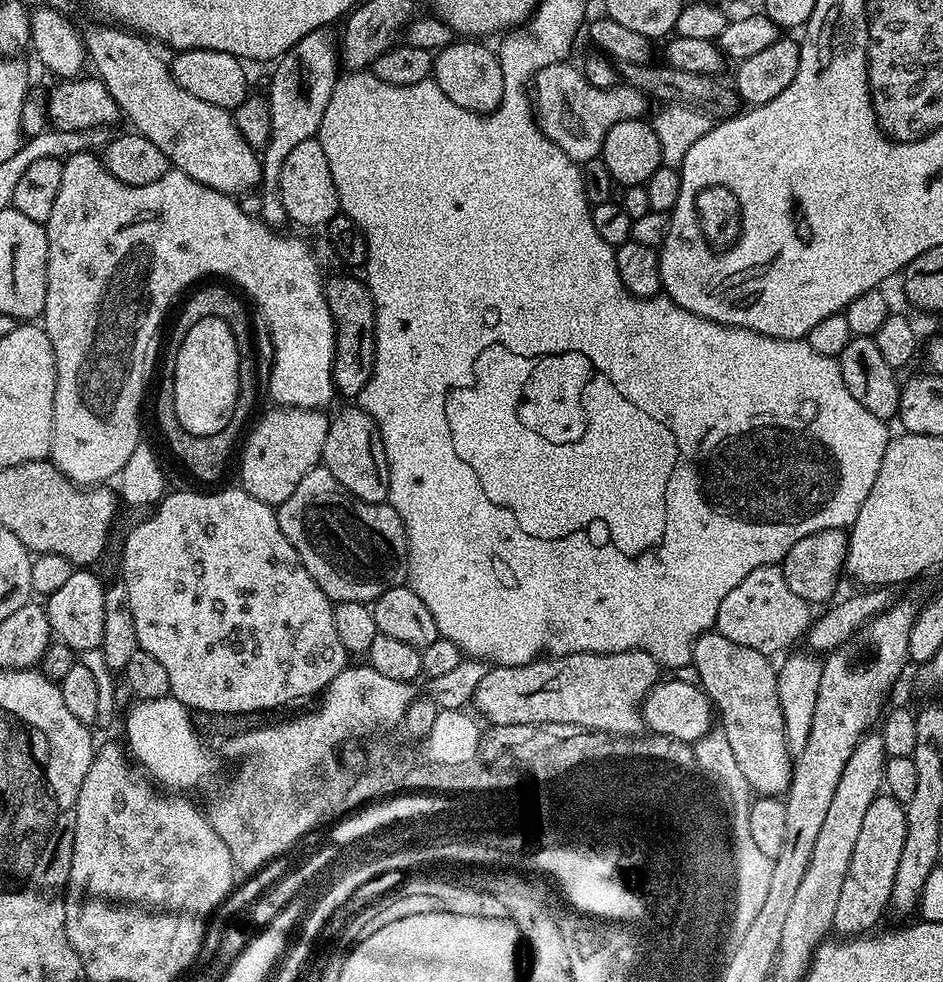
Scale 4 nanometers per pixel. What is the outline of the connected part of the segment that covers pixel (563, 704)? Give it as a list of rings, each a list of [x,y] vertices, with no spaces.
[[[572,652],[568,656],[554,656],[551,658],[541,658],[539,660],[531,660],[523,666],[499,666],[489,667],[486,678],[482,678],[482,682],[478,682],[478,690],[474,690],[472,695],[472,704],[482,715],[488,719],[489,725],[493,724],[545,724],[546,722],[570,722],[578,726],[586,726],[590,730],[598,730],[601,734],[609,734],[618,736],[617,738],[631,738],[641,735],[645,731],[644,714],[642,705],[646,694],[661,679],[662,668],[657,664],[656,659],[645,652]]]

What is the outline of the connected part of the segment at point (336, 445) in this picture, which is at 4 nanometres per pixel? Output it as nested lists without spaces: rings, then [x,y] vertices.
[[[358,406],[344,408],[341,412],[331,413],[326,430],[326,446],[322,457],[323,467],[338,478],[338,482],[354,498],[367,504],[383,504],[388,499],[390,470],[386,450],[382,446],[380,427]]]

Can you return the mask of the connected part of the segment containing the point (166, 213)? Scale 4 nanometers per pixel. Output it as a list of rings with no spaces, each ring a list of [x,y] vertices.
[[[95,151],[79,152],[63,161],[62,183],[58,186],[58,198],[54,198],[54,210],[50,210],[50,218],[46,225],[48,234],[48,269],[46,270],[46,306],[42,317],[42,327],[50,338],[50,346],[56,359],[56,389],[54,390],[54,410],[52,411],[52,451],[50,459],[64,477],[81,486],[100,486],[108,479],[119,477],[123,466],[129,461],[134,448],[141,444],[140,436],[140,403],[144,400],[144,379],[148,376],[148,368],[156,368],[156,331],[172,304],[172,299],[179,292],[187,293],[197,282],[205,278],[223,278],[231,282],[249,301],[256,303],[258,311],[264,315],[268,323],[268,332],[272,335],[272,373],[268,376],[268,392],[277,405],[286,408],[327,409],[332,396],[337,395],[332,381],[332,367],[336,353],[336,327],[330,314],[330,306],[324,297],[325,277],[322,268],[315,261],[313,249],[300,240],[287,240],[275,228],[269,228],[259,216],[248,217],[242,214],[239,203],[231,195],[220,193],[210,186],[200,185],[194,178],[177,170],[170,170],[158,184],[146,186],[130,186],[126,182],[118,182],[110,170],[104,168],[103,159]]]

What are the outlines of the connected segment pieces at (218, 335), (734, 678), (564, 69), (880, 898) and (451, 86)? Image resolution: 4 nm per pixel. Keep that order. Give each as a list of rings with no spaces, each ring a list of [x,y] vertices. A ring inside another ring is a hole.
[[[207,316],[201,320],[191,321],[187,325],[184,337],[180,340],[180,349],[175,349],[174,355],[178,358],[176,367],[176,408],[178,409],[178,422],[186,425],[186,430],[192,432],[216,432],[219,424],[224,424],[226,410],[232,408],[234,394],[234,334],[230,326],[217,316]]]
[[[717,630],[701,634],[692,647],[692,663],[698,668],[700,687],[712,699],[712,707],[723,728],[735,761],[751,791],[779,797],[792,781],[793,753],[784,741],[782,706],[776,693],[777,665],[767,655],[730,641]]]
[[[549,62],[545,68],[534,73],[536,123],[544,131],[544,136],[550,138],[550,142],[554,142],[556,148],[561,148],[566,156],[581,166],[603,153],[606,134],[610,134],[610,126],[618,126],[618,122],[641,119],[648,108],[647,103],[649,104],[649,101],[644,93],[623,82],[618,82],[612,88],[590,86],[583,71],[577,65],[575,68],[572,62]]]
[[[881,794],[870,802],[862,817],[862,831],[854,846],[854,858],[850,858],[850,870],[846,870],[846,882],[842,882],[842,894],[834,909],[832,927],[841,937],[855,938],[871,933],[877,927],[875,924],[883,918],[888,904],[893,903],[894,876],[898,874],[902,846],[906,843],[904,809],[905,805],[898,803],[893,796]]]
[[[460,38],[435,53],[432,61],[432,76],[436,84],[454,102],[467,112],[487,114],[495,110],[502,102],[504,93],[504,75],[499,55],[487,48],[487,43],[472,38]]]

